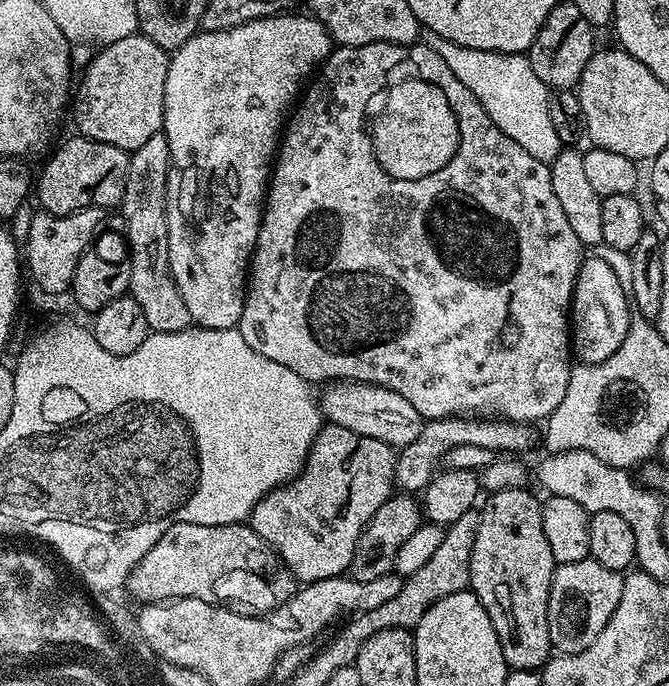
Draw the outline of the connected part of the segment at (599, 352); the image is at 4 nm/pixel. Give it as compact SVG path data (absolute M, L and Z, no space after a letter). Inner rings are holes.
M588 254L581 259L572 291L570 309L570 347L575 359L582 364L606 362L626 338L634 308L626 285L618 282L618 274L602 258Z

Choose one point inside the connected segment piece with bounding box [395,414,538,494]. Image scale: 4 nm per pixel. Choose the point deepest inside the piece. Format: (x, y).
(415, 464)

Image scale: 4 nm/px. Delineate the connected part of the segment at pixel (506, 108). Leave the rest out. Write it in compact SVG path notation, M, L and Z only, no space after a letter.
M424 28L422 32L423 43L454 70L454 78L478 98L478 102L490 114L492 121L526 154L538 158L543 164L551 165L554 158L558 158L561 142L558 134L550 123L550 106L548 105L548 89L534 74L534 66L530 66L527 55L519 52L495 52L494 50L474 50L466 46L458 46L458 42L450 42L442 38L442 34L434 34L434 30Z

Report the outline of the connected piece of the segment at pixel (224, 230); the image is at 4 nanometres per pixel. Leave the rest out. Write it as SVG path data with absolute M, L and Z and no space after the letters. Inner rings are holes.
M277 14L263 16L260 20L251 20L242 26L233 26L230 30L217 32L197 31L195 36L171 53L166 74L166 98L164 99L164 127L166 142L170 146L171 168L167 174L167 228L170 242L170 266L175 284L182 294L186 308L191 312L193 323L208 329L228 329L235 327L242 318L246 285L250 275L252 254L256 250L256 239L260 233L260 218L264 214L264 205L274 161L278 155L278 145L282 139L282 129L297 103L305 83L304 76L311 77L333 51L334 41L321 26L319 20L311 14L288 16Z

